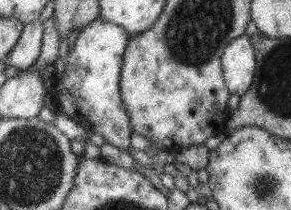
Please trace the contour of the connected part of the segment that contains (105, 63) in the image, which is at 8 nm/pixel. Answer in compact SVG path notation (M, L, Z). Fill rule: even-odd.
M101 17L92 21L80 30L75 46L69 51L65 77L60 89L50 90L51 93L55 93L54 98L62 113L67 115L69 119L73 118L73 121L77 122L78 125L82 125L89 133L102 135L107 143L111 143L111 145L115 145L115 147L119 147L119 149L124 151L128 151L129 135L134 132L130 124L130 117L124 111L124 103L122 103L120 94L120 73L123 54L130 38L131 36L125 29L115 23L104 21Z

